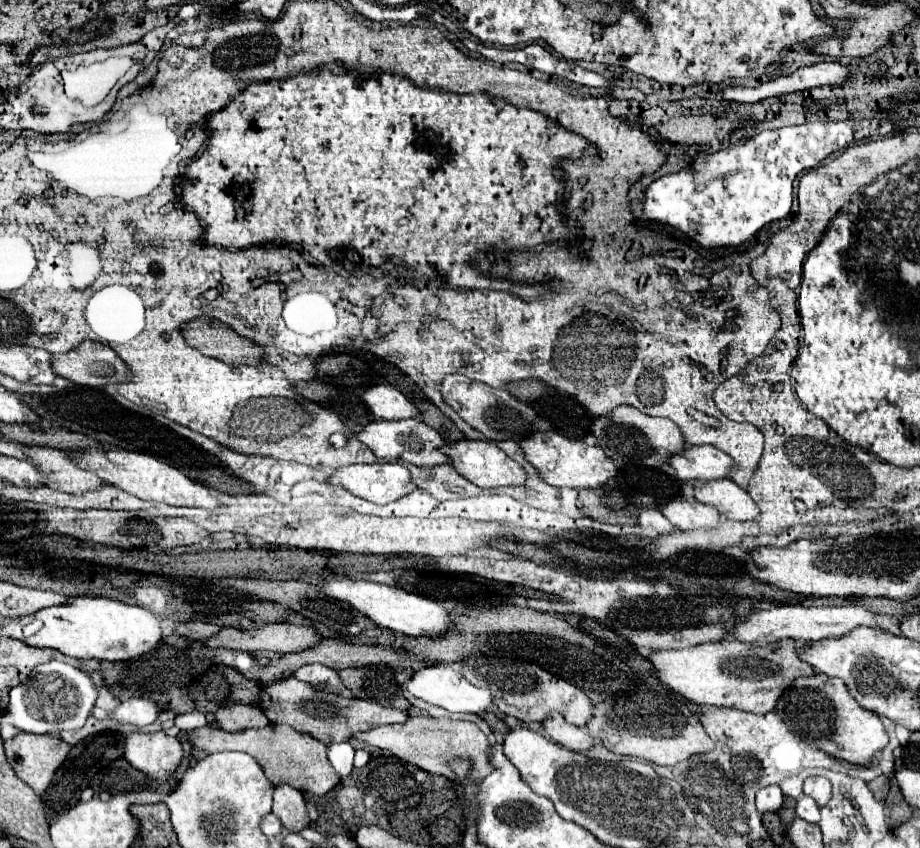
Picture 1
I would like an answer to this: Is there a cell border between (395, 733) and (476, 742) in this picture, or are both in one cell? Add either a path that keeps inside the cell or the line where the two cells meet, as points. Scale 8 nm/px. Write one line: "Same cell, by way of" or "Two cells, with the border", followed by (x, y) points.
Same cell, by way of (437, 740)

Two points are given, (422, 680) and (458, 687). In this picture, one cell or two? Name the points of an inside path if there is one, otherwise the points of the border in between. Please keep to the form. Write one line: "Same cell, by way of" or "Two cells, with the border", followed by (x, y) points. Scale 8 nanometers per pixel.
Same cell, by way of (440, 685)

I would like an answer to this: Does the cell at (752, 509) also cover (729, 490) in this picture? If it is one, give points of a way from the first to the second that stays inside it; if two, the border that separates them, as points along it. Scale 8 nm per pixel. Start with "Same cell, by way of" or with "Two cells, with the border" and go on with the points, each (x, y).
Same cell, by way of (740, 503)

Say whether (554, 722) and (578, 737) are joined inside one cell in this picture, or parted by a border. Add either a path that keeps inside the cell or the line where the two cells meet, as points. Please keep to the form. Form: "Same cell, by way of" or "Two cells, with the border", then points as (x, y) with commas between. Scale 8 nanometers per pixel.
Same cell, by way of (564, 733)

